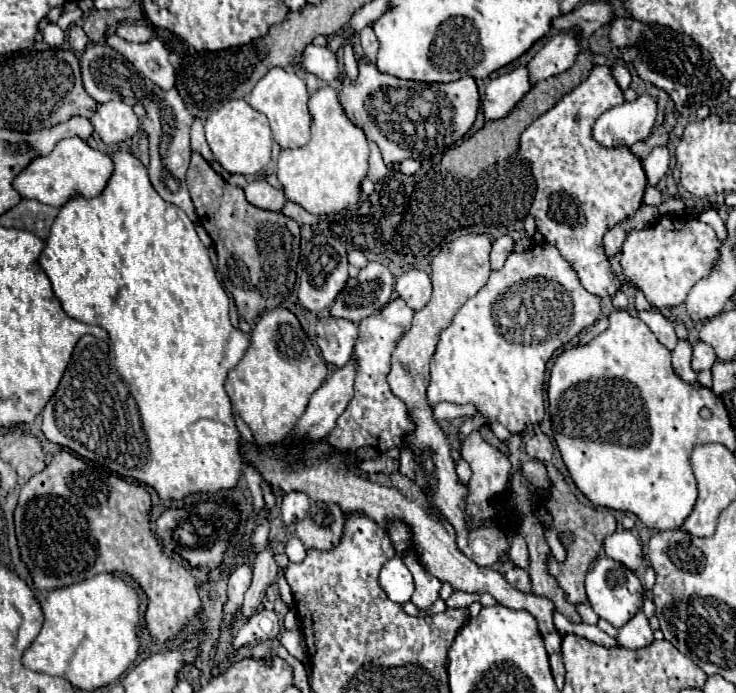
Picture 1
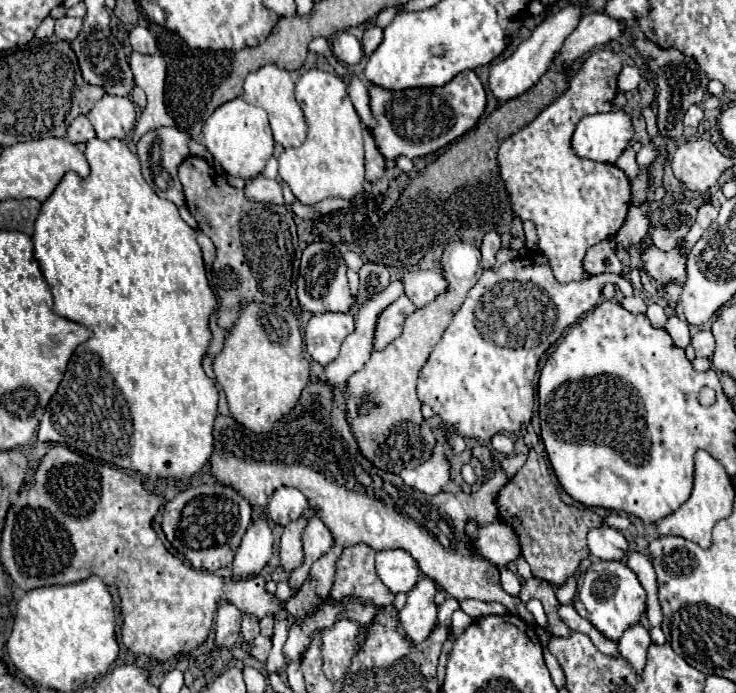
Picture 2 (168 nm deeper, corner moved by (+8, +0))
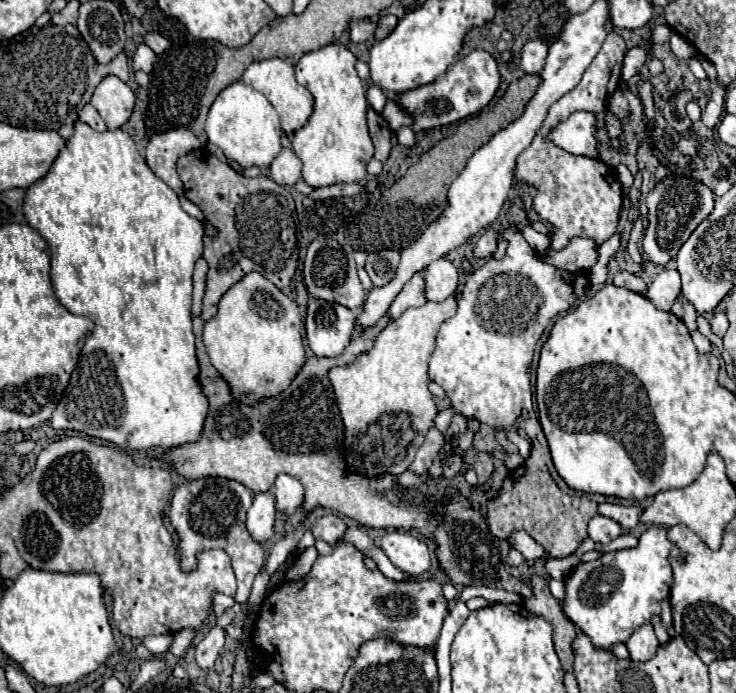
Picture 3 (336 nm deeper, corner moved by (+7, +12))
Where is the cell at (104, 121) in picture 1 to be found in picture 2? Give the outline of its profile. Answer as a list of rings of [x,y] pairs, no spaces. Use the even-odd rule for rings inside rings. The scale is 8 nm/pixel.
[[[102,96],[96,106],[88,112],[88,120],[100,140],[124,140],[134,128],[134,104],[120,96]]]

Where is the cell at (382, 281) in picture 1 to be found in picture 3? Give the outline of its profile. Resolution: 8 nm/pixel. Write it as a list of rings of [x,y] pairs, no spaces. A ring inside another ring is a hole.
[[[381,250],[369,254],[365,270],[375,286],[385,286],[393,280],[397,266],[399,266],[399,250]]]

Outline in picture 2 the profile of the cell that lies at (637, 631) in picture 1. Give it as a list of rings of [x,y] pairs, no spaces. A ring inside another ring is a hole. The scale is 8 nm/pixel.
[[[638,622],[632,624],[628,630],[624,630],[622,638],[618,640],[618,652],[636,668],[636,672],[642,672],[646,664],[646,650],[652,644],[648,630]]]

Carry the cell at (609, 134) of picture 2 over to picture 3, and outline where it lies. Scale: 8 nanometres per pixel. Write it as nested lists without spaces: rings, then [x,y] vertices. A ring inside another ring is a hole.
[[[575,112],[567,120],[553,126],[547,132],[547,140],[571,154],[595,158],[597,156],[595,130],[597,130],[595,116],[591,112]]]

